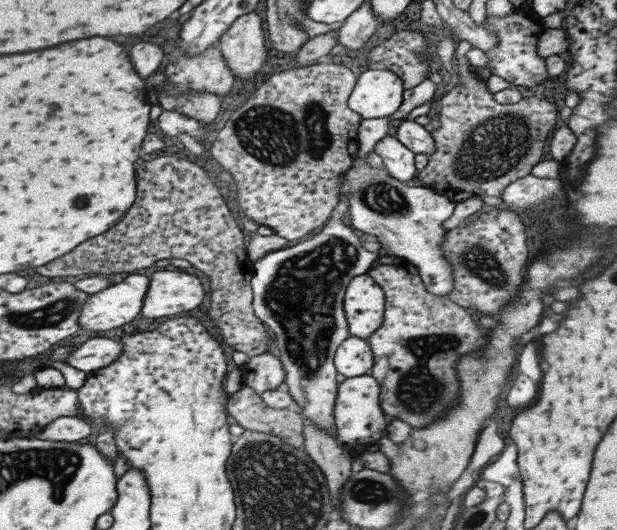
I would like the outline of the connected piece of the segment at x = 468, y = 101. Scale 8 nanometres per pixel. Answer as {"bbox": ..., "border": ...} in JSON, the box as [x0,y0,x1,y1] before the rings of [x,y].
{"bbox":[415,40,555,203],"border":[[[466,40],[457,42],[455,51],[455,72],[458,80],[451,82],[455,86],[449,92],[441,94],[439,100],[439,112],[437,122],[439,128],[432,129],[430,135],[434,140],[435,150],[427,157],[427,164],[416,172],[415,178],[423,187],[448,198],[452,202],[460,203],[471,197],[497,196],[514,180],[530,174],[532,166],[543,160],[543,146],[547,136],[554,130],[555,108],[550,102],[540,98],[521,97],[513,104],[499,104],[493,100],[492,94],[488,93],[485,84],[476,79],[471,64],[467,62],[465,53],[472,46]]]}

